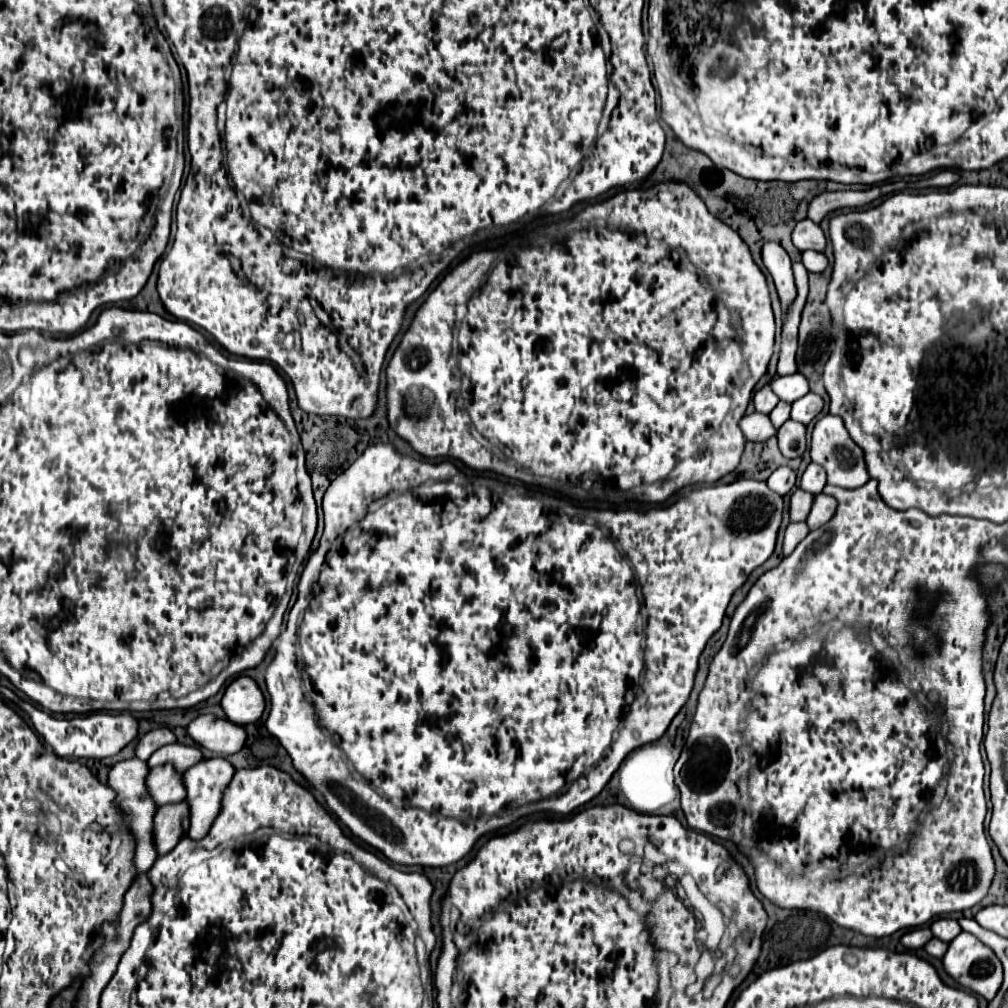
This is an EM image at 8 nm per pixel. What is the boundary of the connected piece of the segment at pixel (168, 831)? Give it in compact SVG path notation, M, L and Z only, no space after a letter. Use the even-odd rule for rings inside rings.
M186 801L158 809L154 815L154 833L152 833L158 857L170 853L182 839L182 835L186 835L186 829L188 829Z

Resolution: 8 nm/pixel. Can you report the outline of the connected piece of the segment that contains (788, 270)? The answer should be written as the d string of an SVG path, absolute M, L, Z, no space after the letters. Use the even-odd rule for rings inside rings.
M766 243L762 247L762 259L764 259L764 265L766 265L768 273L774 279L774 285L778 289L782 307L786 309L790 305L790 301L794 301L794 293L796 293L790 257L778 243Z

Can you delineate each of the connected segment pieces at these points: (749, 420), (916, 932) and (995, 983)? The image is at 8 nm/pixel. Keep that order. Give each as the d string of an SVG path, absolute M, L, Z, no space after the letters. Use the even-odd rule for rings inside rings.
M762 413L744 415L738 425L740 425L746 441L766 441L772 435L776 435L776 429L770 425L768 415L762 415Z
M922 927L922 929L912 929L912 931L908 931L908 933L900 939L900 943L902 943L906 949L914 951L914 949L924 947L926 941L930 941L930 939L932 939L930 929L928 929L928 927Z
M962 931L958 937L954 937L950 943L948 943L948 951L942 959L944 963L944 969L946 973L964 989L976 993L976 995L982 995L984 999L994 999L996 991L1000 989L1002 985L1002 965L998 961L998 957L994 955L994 951L990 951L984 943L980 943L974 935Z

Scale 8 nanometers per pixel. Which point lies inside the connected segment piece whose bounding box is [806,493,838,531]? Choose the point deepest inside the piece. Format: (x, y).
(823, 507)

